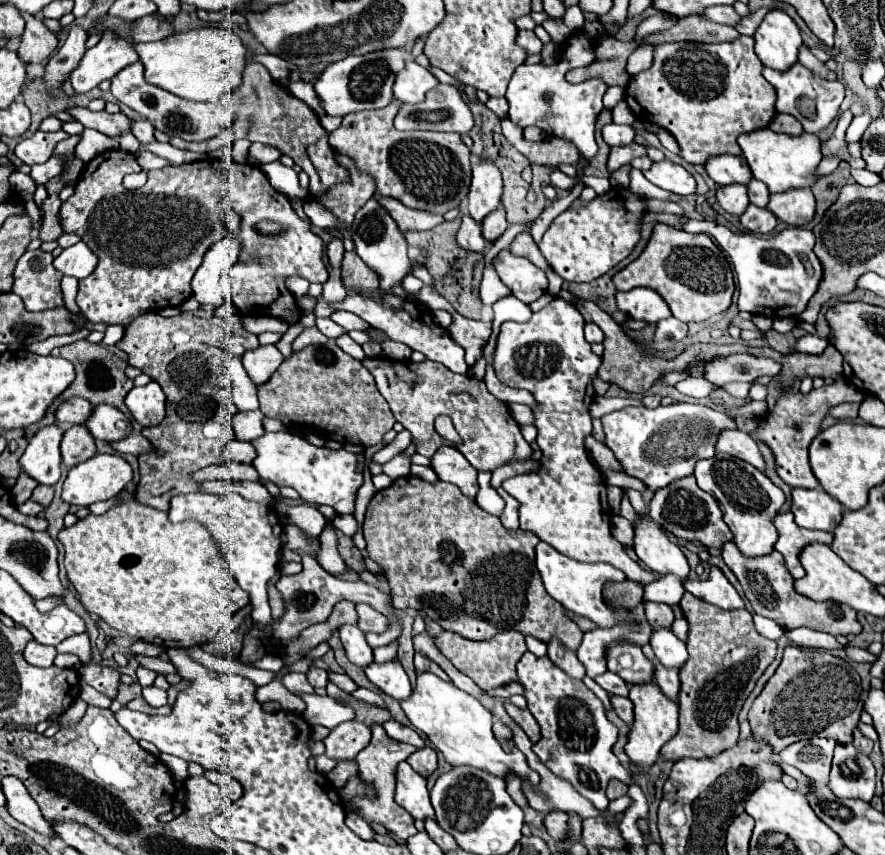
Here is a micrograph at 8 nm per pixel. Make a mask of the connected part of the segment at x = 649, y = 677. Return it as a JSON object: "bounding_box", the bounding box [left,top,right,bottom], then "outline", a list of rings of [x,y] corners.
{"bounding_box":[608,645,654,685],"outline":[[[612,645],[608,649],[608,669],[630,685],[654,681],[654,665],[644,657],[638,645]]]}

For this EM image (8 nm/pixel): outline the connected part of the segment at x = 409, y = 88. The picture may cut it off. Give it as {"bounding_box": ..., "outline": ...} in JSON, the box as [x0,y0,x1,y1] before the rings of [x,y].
{"bounding_box":[394,59,438,103],"outline":[[[408,59],[406,67],[396,75],[394,97],[402,103],[422,103],[434,85],[438,85],[438,79],[426,67],[420,67],[414,59]]]}

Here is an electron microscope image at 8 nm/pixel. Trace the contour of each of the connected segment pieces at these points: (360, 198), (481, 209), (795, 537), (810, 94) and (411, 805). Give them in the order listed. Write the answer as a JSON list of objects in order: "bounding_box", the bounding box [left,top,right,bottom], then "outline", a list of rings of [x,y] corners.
[{"bounding_box":[322,157,374,225],"outline":[[[338,157],[338,161],[348,167],[350,171],[350,181],[346,185],[334,187],[328,195],[326,201],[322,201],[326,207],[338,209],[338,217],[350,225],[354,219],[354,213],[374,195],[374,181],[368,175],[362,175],[354,169],[354,165],[346,157]]]},{"bounding_box":[468,155,502,223],"outline":[[[472,155],[472,185],[468,193],[468,213],[482,223],[482,219],[496,209],[502,197],[502,173],[492,161]]]},{"bounding_box":[774,513,832,579],"outline":[[[778,513],[776,519],[774,519],[774,525],[780,533],[774,549],[784,555],[786,567],[792,573],[794,579],[804,577],[802,565],[798,561],[798,553],[802,553],[802,547],[806,547],[810,543],[826,543],[828,545],[832,541],[832,533],[810,531],[810,529],[798,527],[792,513]]]},{"bounding_box":[762,63,844,135],"outline":[[[800,63],[790,67],[786,73],[778,73],[774,69],[764,67],[762,75],[776,89],[776,111],[794,115],[802,123],[806,133],[818,135],[822,129],[826,129],[838,117],[838,111],[840,111],[840,105],[842,105],[842,99],[844,99],[842,81],[820,79],[818,75],[814,75],[812,71],[808,71]]]},{"bounding_box":[396,761,434,819],"outline":[[[406,761],[398,765],[396,773],[396,803],[404,807],[414,819],[434,819],[434,809],[430,805],[426,779],[416,773]]]}]

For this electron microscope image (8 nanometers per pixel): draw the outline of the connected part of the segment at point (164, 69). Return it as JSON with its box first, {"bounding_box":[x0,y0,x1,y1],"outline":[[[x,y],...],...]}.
{"bounding_box":[136,27,246,103],"outline":[[[204,27],[174,33],[160,41],[136,43],[136,53],[144,63],[146,81],[158,85],[188,101],[218,103],[222,95],[242,85],[242,73],[246,67],[246,49],[242,41],[226,29]]]}

